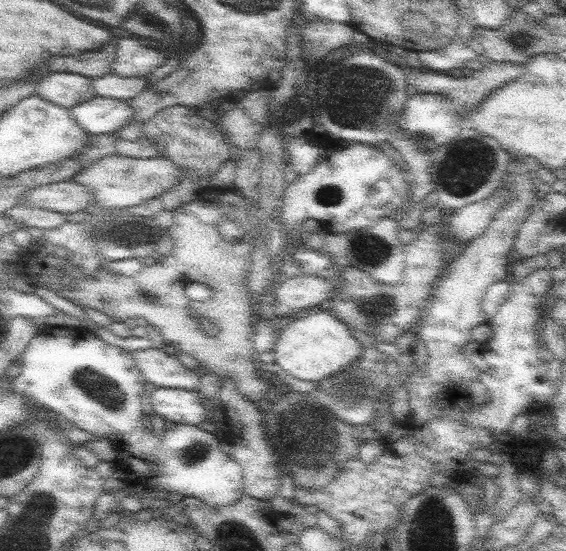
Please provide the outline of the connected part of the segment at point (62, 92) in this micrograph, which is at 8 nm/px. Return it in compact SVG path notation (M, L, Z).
M74 72L49 73L39 81L41 98L63 108L71 109L96 96L93 79Z

